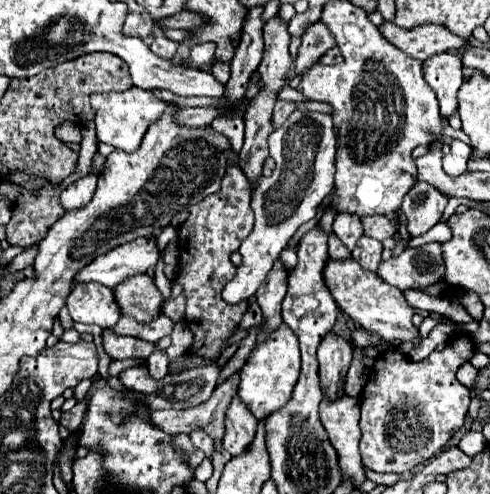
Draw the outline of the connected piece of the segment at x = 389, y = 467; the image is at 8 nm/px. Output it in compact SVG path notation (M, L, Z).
M454 334L448 346L442 352L432 352L422 362L410 362L396 348L388 348L378 354L374 368L368 376L368 384L362 390L362 418L360 418L360 454L366 468L374 472L408 472L418 464L426 464L438 452L444 450L446 442L454 436L454 432L464 424L468 406L470 406L470 390L456 380L456 370L464 362L472 358L474 342L466 334Z

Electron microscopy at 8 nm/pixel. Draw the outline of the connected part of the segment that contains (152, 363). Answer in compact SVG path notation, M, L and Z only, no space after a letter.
M154 352L150 358L148 358L148 370L150 370L150 376L154 380L160 380L168 374L168 364L170 360L162 354L162 352Z

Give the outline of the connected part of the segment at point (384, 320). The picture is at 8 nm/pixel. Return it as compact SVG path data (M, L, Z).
M330 258L324 268L324 282L326 282L328 290L332 292L340 310L348 318L362 324L362 328L366 328L368 332L378 334L386 342L400 340L400 342L412 342L414 346L418 346L422 342L418 328L412 324L414 308L404 300L404 296L398 288L382 282L382 278L376 276L376 272L364 270L352 258L342 260L342 262Z

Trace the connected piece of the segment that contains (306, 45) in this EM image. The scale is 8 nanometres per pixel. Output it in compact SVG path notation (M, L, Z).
M318 22L304 32L302 44L298 48L298 58L296 58L296 74L310 68L326 50L336 46L332 34L326 32L326 30L328 28L324 28L324 24Z

